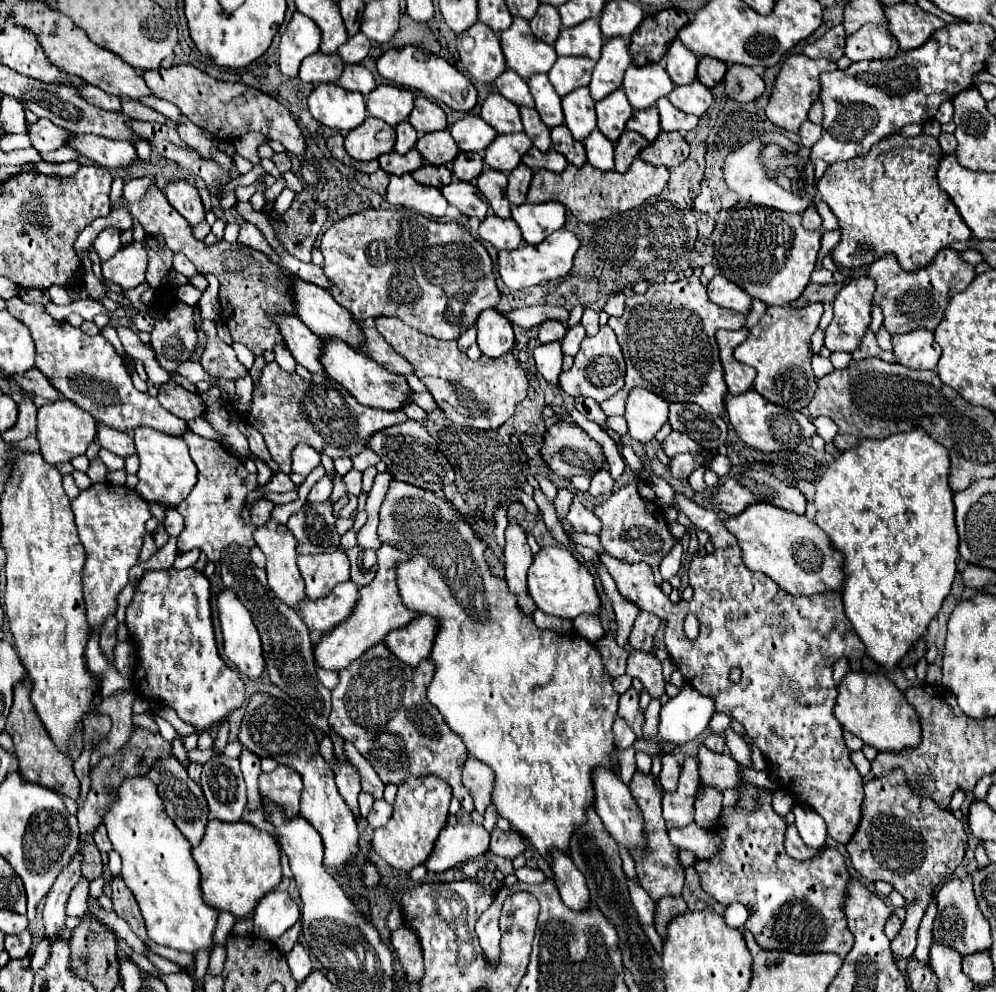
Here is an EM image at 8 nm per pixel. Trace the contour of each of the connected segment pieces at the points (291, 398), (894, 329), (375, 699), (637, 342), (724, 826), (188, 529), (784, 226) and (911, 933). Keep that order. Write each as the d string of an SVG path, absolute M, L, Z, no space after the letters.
M273 361L265 363L261 369L261 379L253 389L251 407L243 419L263 435L273 461L279 463L283 473L289 473L291 451L297 443L307 443L331 459L355 457L367 447L371 435L407 421L407 415L403 411L381 411L361 405L347 389L339 387L333 379L327 379L327 375L313 373L311 381L305 381L297 373L287 373Z
M943 249L935 255L935 259L917 269L917 271L903 271L895 259L893 253L885 253L877 261L871 263L869 275L877 283L877 291L873 301L881 305L885 321L883 325L887 327L889 333L907 333L919 327L927 327L933 331L945 313L945 307L951 299L951 293L959 293L969 287L969 283L975 277L975 267L965 263L957 251Z
M379 643L371 647L367 655L351 663L347 671L339 671L329 725L337 735L355 745L385 785L401 785L407 775L425 777L431 773L447 781L453 789L453 797L461 799L461 807L471 813L471 795L467 795L461 783L461 763L467 761L467 749L425 697L431 675L433 667L429 659L417 665L417 669L407 667Z
M695 275L683 277L677 283L655 283L649 287L647 293L627 297L625 313L621 317L609 317L609 327L615 331L619 345L623 349L623 355L625 355L625 363L627 363L625 385L617 395L605 401L601 409L605 411L605 415L623 415L623 403L625 403L627 391L631 391L633 387L643 387L643 389L657 393L665 401L697 403L707 413L721 415L725 411L723 397L727 395L727 385L725 385L723 367L719 361L719 347L715 343L715 331L717 329L739 329L743 325L745 325L745 317L735 311L727 311L715 305L707 297L705 287Z
M759 787L759 803L755 813L743 815L743 811L737 811L739 807L735 805L719 817L713 829L723 837L721 853L713 855L711 859L695 861L693 865L701 877L701 887L723 905L735 901L743 905L751 903L755 911L747 919L745 929L753 931L759 947L763 949L783 949L789 953L835 953L839 957L845 957L853 947L845 917L845 893L851 879L845 859L833 847L825 847L821 855L807 861L795 861L787 857L783 847L785 821L771 809L771 795L773 791Z
M185 431L181 437L187 443L191 459L197 465L199 473L197 473L197 485L191 489L191 495L187 495L187 499L183 499L183 503L177 507L177 511L185 519L185 529L177 537L179 553L199 549L207 555L209 561L219 561L223 547L231 543L253 548L255 525L245 523L241 519L241 511L245 507L247 493L257 487L257 475L249 473L243 461L231 455L231 451L223 447L219 441L199 437L193 431Z
M741 201L719 213L711 241L721 275L771 307L789 305L803 293L815 269L821 233L807 231L801 225L801 215Z
M893 769L887 775L873 777L871 781L865 783L863 819L861 819L855 835L847 843L847 853L849 853L851 865L855 867L855 871L859 875L863 875L869 881L881 879L881 881L891 883L893 889L897 889L907 899L907 907L905 907L907 919L905 919L899 935L891 941L891 949L893 949L895 957L913 955L915 943L917 943L917 929L919 929L921 917L925 915L927 903L931 901L931 893L935 891L937 885L941 885L941 881L947 881L953 875L953 871L957 869L957 865L963 861L965 845L967 845L967 835L965 835L961 821L957 821L949 809L939 809L931 799L915 795L907 785L907 777L905 777L903 769Z

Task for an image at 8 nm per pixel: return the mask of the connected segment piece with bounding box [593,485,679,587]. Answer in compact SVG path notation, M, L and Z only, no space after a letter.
M627 485L627 487L621 487L619 491L615 491L605 503L597 505L593 513L603 523L603 529L599 533L603 549L611 557L615 557L623 563L639 563L639 561L647 563L653 569L655 583L661 587L663 579L659 575L659 563L665 555L671 553L671 549L679 541L669 533L669 525L665 521L663 509L653 501L641 499L635 485Z

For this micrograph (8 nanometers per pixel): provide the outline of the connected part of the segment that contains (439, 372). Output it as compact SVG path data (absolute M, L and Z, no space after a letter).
M375 317L375 327L383 339L413 365L415 375L433 395L437 407L457 425L479 431L497 429L515 413L515 407L527 395L525 371L511 351L499 359L481 355L477 361L471 361L463 351L459 351L457 341L439 341L431 339L429 335L419 335L415 329L407 327L395 317Z

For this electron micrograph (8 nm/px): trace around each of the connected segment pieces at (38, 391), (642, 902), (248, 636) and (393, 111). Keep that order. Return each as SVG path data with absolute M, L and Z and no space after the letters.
M31 369L23 375L11 375L11 379L23 389L23 391L31 391L35 395L41 395L49 401L59 399L59 393L55 391L55 387L51 387L49 379L45 379L45 375L41 375L39 369Z
M627 879L627 887L629 887L631 903L633 903L633 907L635 907L635 911L637 911L637 917L639 917L639 923L641 923L641 929L643 929L645 935L649 937L651 945L655 947L655 951L661 953L661 949L663 949L663 947L661 947L663 941L661 941L661 937L657 935L657 931L655 931L655 927L653 927L655 903L653 903L651 897L643 891L643 887L637 885L637 883L633 883L631 879Z
M221 589L221 593L217 595L217 613L219 613L219 621L221 621L221 631L223 631L223 653L225 657L239 669L239 673L257 679L263 669L263 651L261 651L261 639L257 633L257 627L247 611L247 607L239 601L237 593L231 589Z
M377 85L369 95L367 95L367 111L383 119L387 125L395 127L397 123L405 121L413 109L413 99L415 95L409 89L397 87L397 85Z

